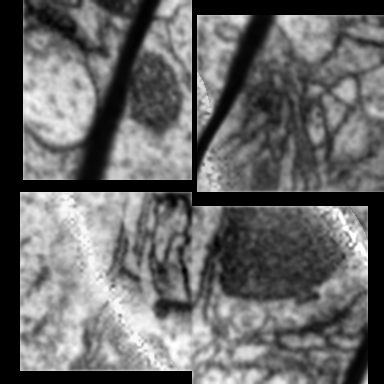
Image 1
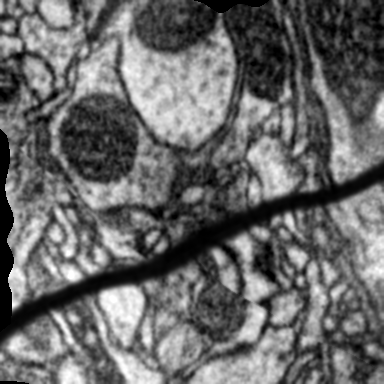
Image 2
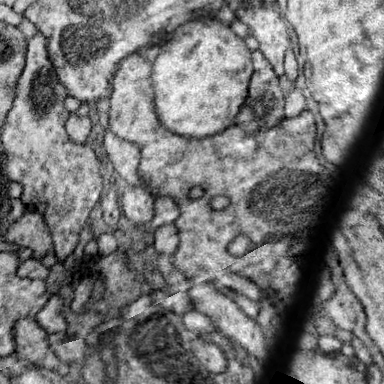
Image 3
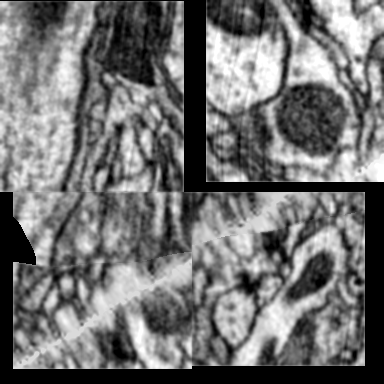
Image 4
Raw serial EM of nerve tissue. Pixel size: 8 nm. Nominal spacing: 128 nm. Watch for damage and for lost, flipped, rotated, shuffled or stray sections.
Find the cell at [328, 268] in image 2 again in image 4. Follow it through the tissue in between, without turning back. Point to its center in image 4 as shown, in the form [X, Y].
[32, 303]

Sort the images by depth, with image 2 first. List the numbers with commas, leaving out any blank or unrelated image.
2, 4, 3, 1

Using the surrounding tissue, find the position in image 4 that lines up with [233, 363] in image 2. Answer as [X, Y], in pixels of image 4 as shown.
[153, 364]

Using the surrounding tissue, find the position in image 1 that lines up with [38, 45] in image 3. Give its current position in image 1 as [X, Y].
[157, 33]

